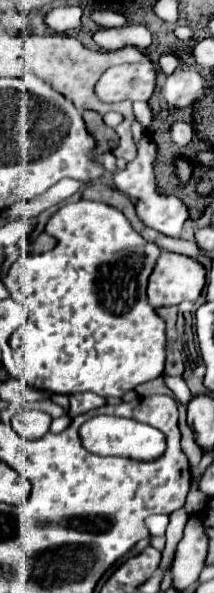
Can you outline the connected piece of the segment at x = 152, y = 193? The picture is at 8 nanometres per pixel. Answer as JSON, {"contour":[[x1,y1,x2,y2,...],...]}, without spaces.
{"contour":[[145,135,143,139,139,139,135,143,137,143,139,153,131,163,127,163,127,167,123,171,119,171,115,175,115,187,119,191,123,191,125,195,129,195,131,199,135,199,135,211,147,227,151,227,151,229,155,229,163,235,169,235,169,237,179,237,181,227,183,227,185,219,189,217,187,207,175,195,165,195,165,193,157,191,157,181,155,181,155,175,153,175,153,161,155,161,153,139,149,135]]}

